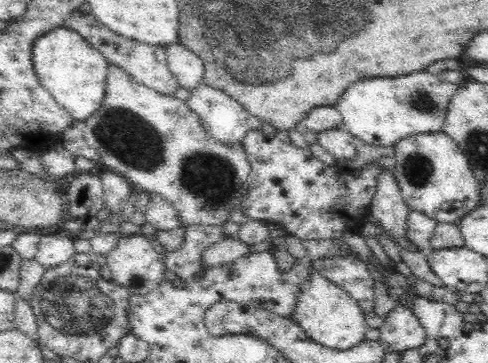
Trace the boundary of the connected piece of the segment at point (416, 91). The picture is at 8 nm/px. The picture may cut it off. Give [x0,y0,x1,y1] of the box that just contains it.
[335,70,458,146]

